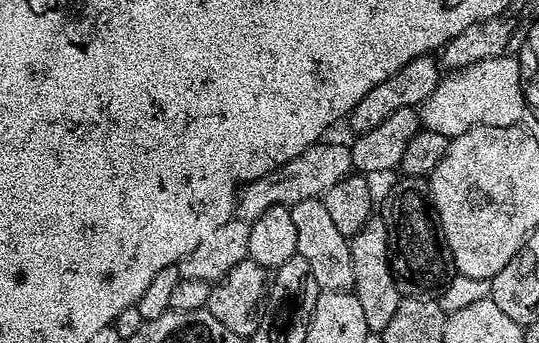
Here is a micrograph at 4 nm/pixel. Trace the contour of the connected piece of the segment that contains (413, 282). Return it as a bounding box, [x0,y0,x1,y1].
[381,177,453,292]

